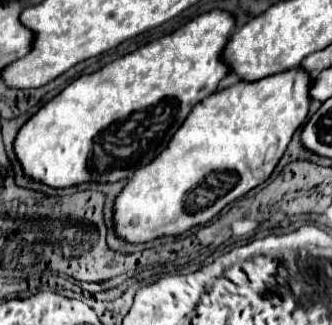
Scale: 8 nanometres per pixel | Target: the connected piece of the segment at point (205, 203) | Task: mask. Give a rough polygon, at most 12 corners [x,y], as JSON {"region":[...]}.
{"region":[[290,69],[202,99],[116,195],[126,243],[264,183],[310,105]]}

